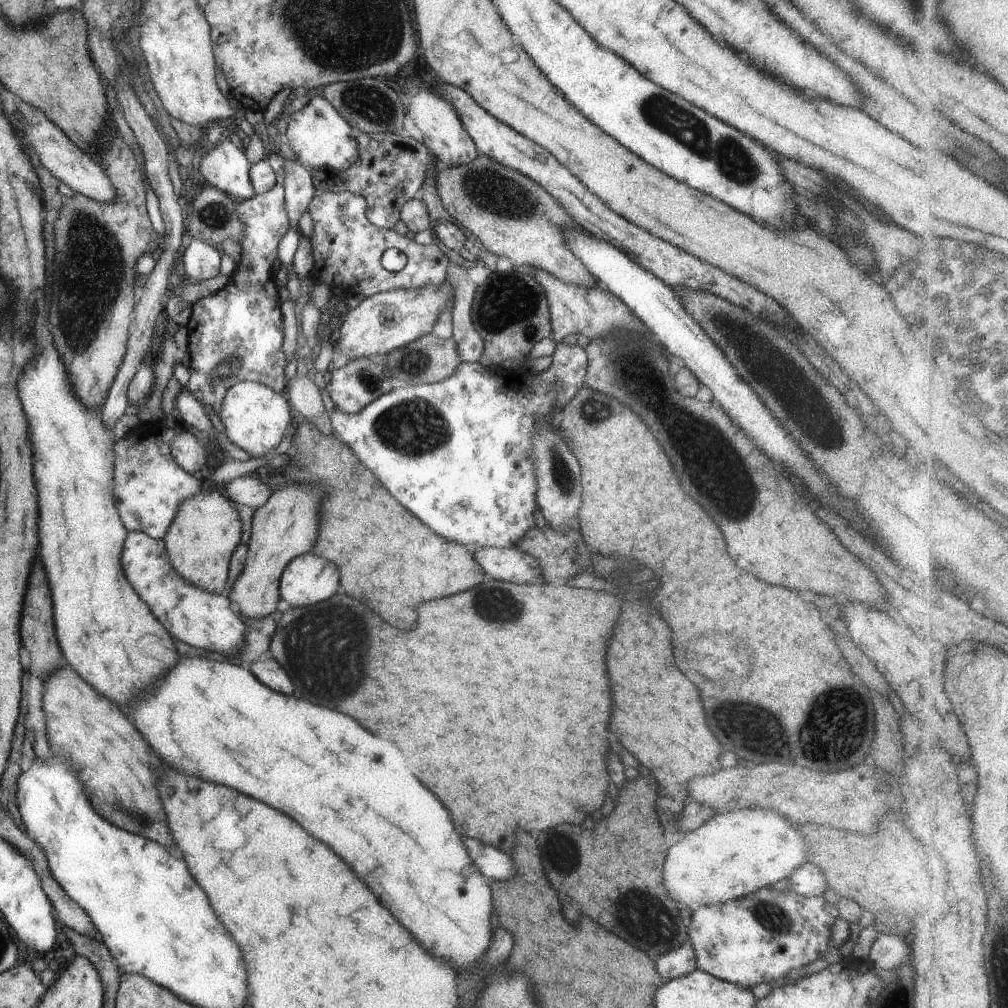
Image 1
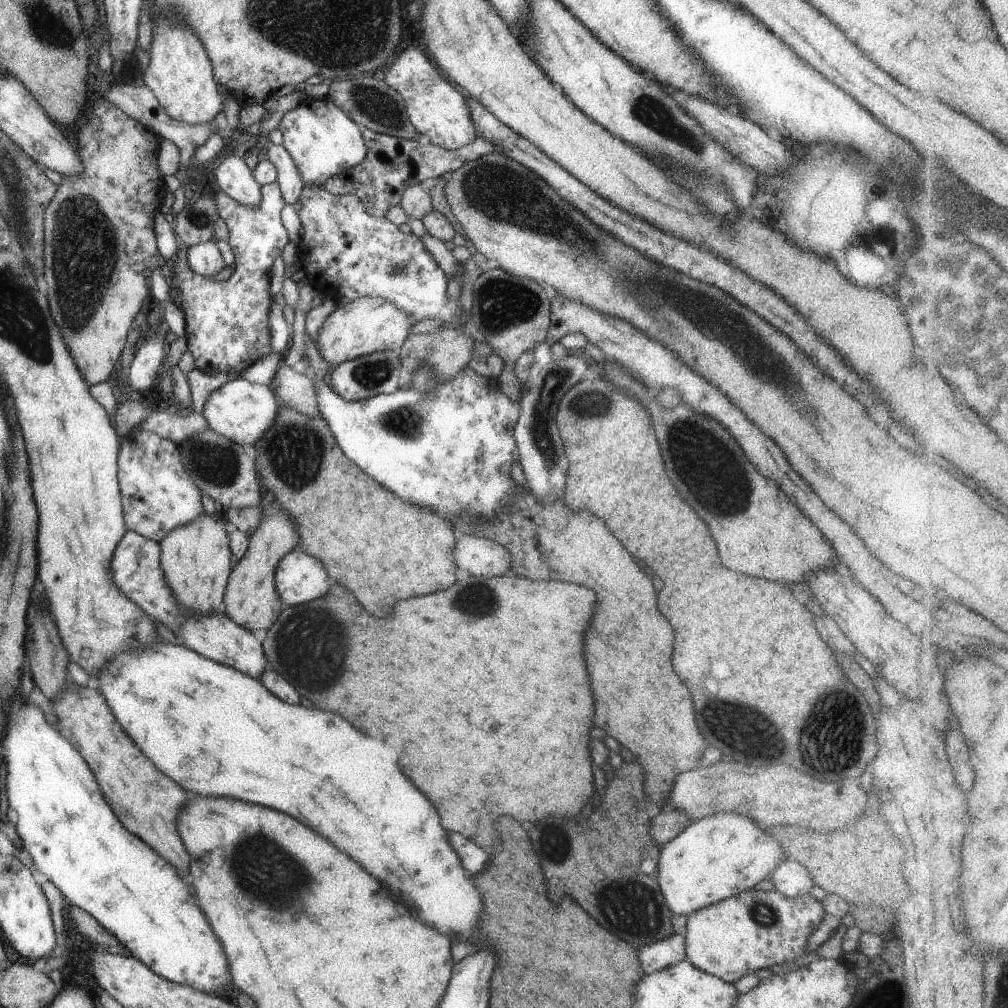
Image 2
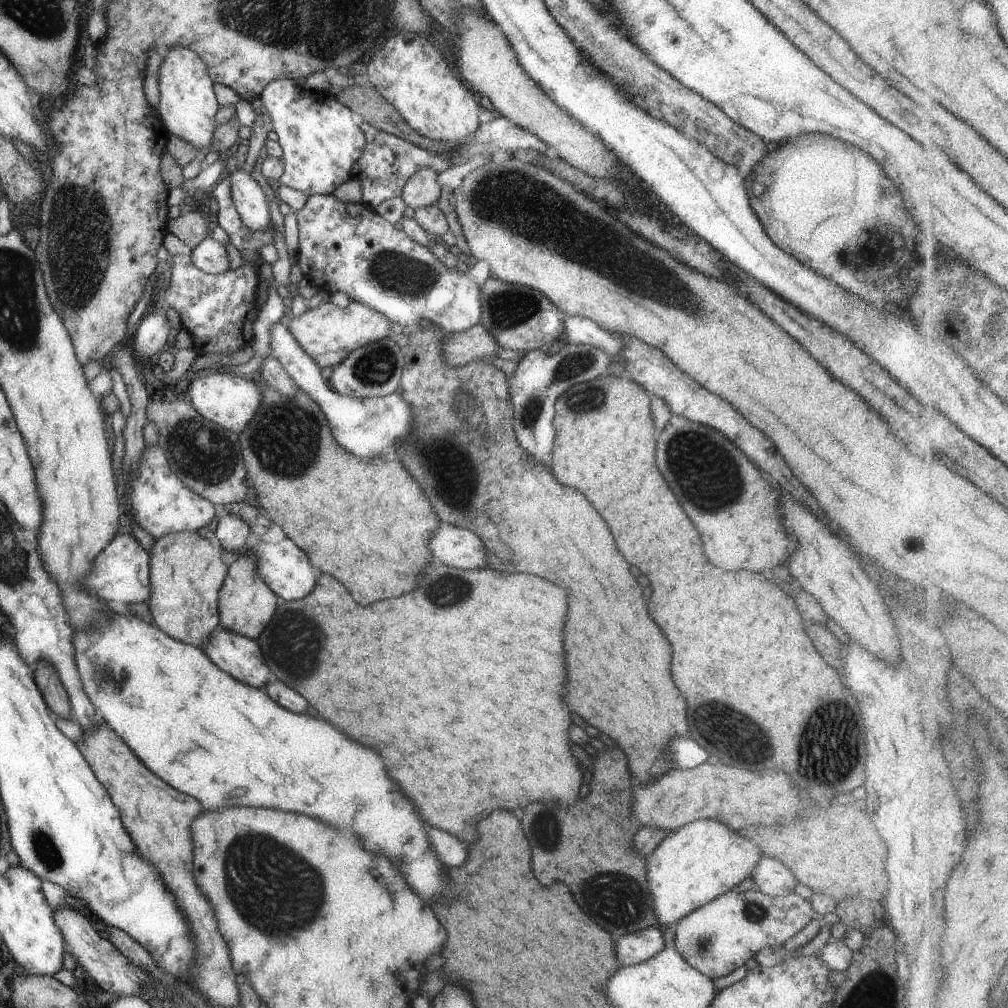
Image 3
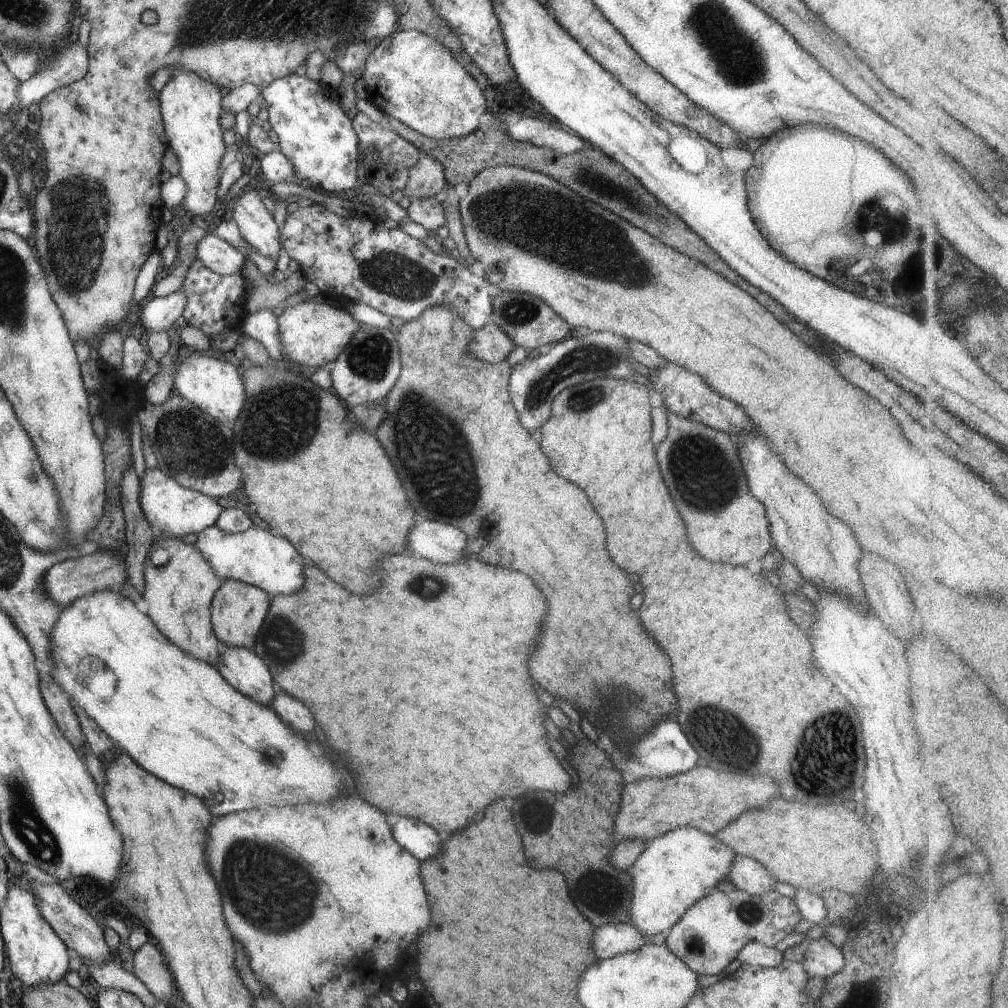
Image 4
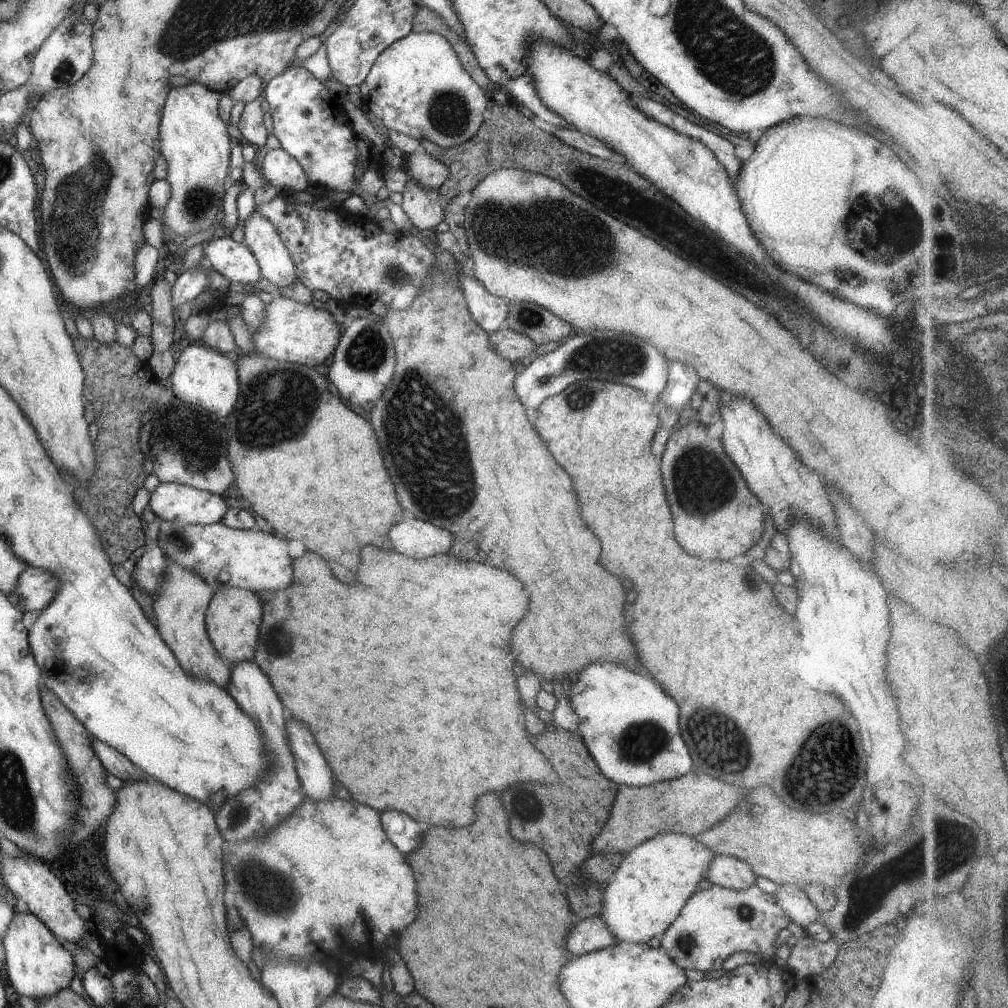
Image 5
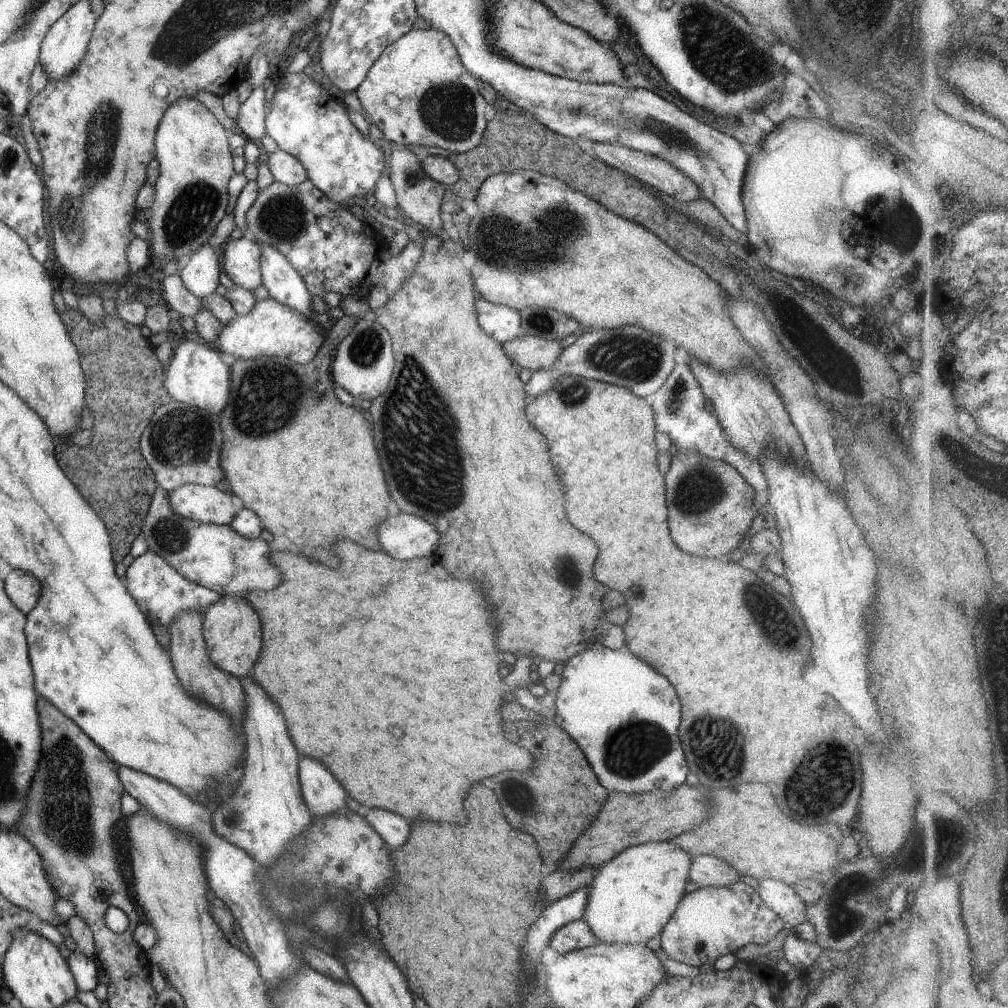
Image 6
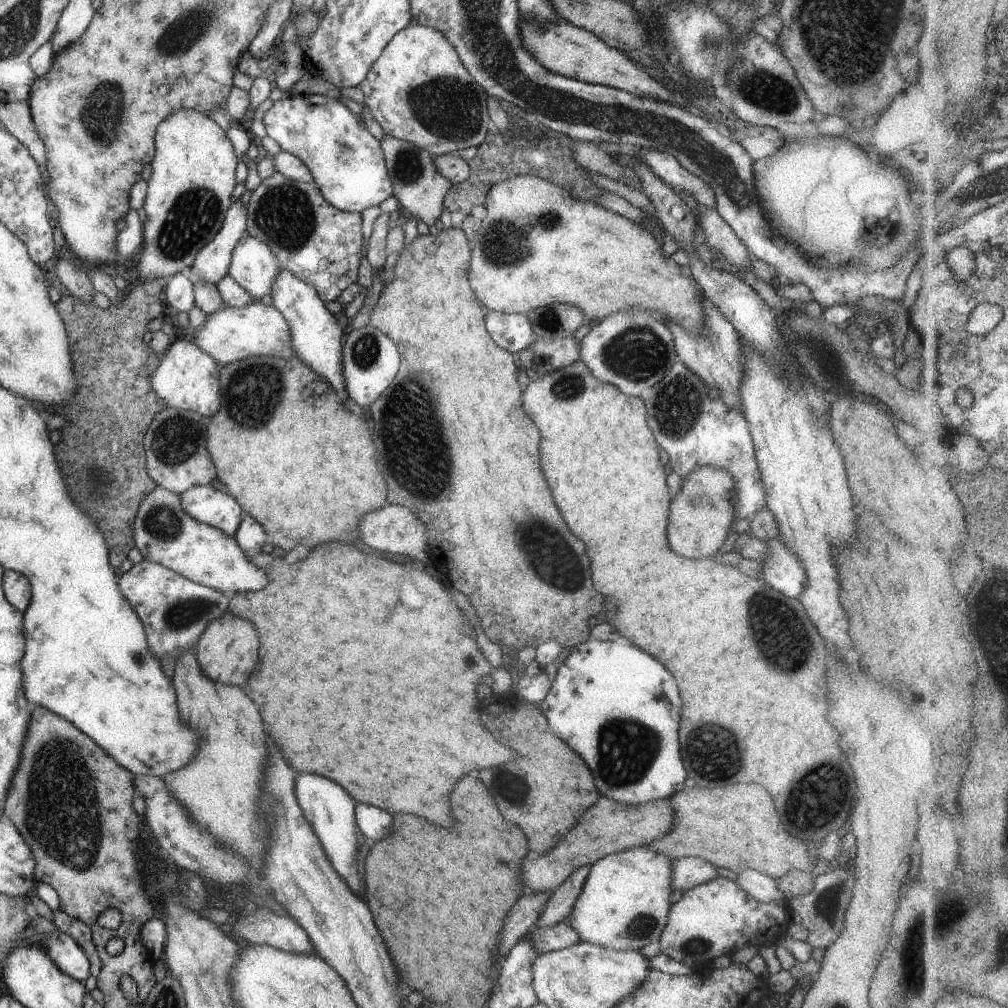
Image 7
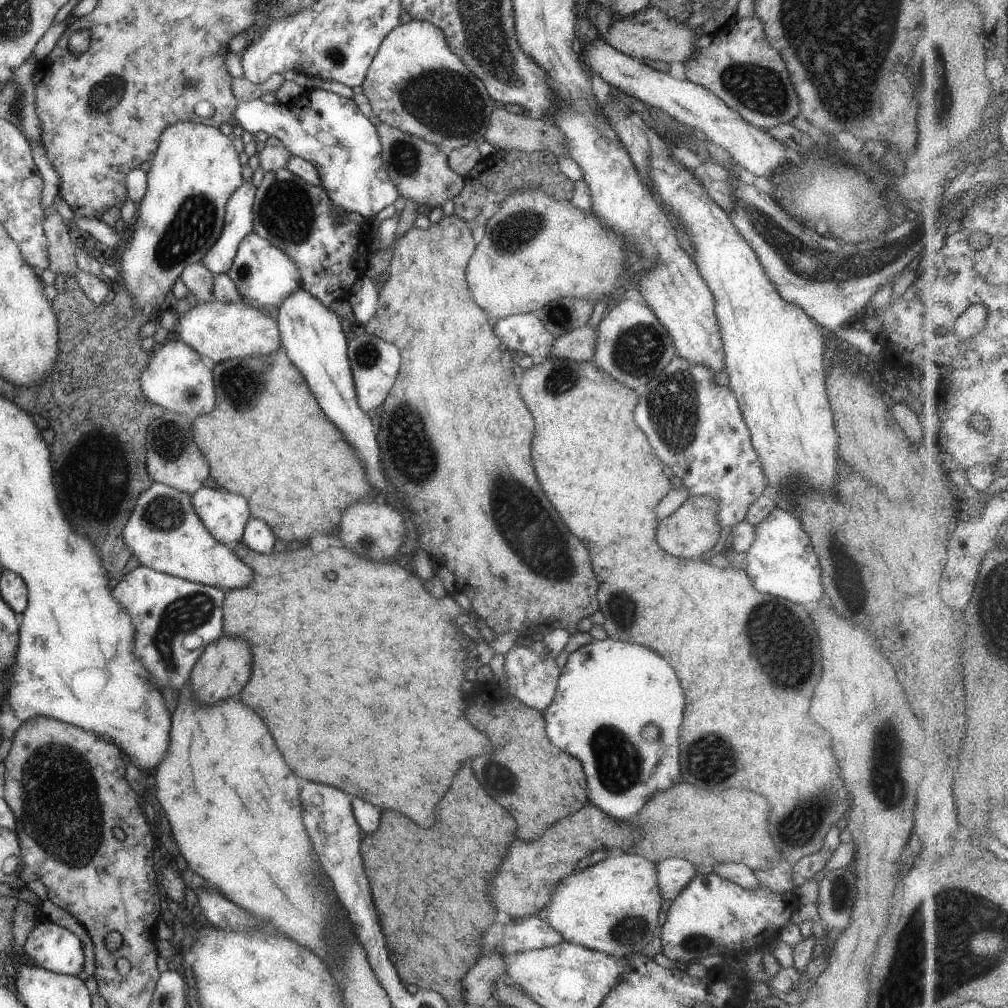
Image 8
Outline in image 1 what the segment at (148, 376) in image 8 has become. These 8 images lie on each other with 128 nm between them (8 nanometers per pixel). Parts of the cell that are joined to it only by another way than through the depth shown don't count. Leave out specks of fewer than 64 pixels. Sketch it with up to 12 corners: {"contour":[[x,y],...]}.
{"contour":[[240,381],[222,400],[227,437],[270,456],[292,421],[286,394]]}

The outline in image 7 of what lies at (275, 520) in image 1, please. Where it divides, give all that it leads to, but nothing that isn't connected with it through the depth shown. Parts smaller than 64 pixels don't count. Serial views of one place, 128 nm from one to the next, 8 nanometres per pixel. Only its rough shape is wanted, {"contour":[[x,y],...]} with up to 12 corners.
{"contour":[[224,614],[195,644],[200,670],[244,684],[258,662],[250,622]]}

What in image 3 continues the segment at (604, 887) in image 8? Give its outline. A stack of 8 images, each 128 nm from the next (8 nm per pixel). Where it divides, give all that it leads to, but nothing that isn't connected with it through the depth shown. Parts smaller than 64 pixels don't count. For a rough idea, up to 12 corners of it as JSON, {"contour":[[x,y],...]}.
{"contour":[[720,820],[669,833],[644,858],[658,924],[750,878],[752,840]]}

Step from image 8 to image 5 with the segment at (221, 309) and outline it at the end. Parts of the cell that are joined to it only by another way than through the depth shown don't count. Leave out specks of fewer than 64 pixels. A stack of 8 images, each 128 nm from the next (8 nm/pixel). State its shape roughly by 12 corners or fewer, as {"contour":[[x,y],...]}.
{"contour":[[278,293],[252,332],[259,355],[327,365],[342,327]]}

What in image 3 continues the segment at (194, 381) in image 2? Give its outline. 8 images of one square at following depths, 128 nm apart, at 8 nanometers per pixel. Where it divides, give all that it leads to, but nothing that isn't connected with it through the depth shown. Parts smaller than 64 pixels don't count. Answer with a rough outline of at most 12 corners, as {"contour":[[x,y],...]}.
{"contour":[[274,278],[266,302],[253,313],[249,329],[254,356],[226,366],[226,374],[250,377],[273,354],[270,328],[281,323],[288,299]]}

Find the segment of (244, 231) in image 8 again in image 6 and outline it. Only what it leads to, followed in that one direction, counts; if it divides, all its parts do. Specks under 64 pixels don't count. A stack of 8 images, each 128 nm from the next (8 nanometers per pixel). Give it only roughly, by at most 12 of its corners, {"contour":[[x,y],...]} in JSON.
{"contour":[[207,243],[181,280],[195,297],[219,286],[220,248]]}

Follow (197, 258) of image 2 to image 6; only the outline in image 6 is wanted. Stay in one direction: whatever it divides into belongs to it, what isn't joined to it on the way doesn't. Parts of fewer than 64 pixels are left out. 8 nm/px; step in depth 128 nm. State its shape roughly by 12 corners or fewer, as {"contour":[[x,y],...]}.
{"contour":[[246,235],[226,245],[223,270],[253,292],[263,284],[261,246]]}

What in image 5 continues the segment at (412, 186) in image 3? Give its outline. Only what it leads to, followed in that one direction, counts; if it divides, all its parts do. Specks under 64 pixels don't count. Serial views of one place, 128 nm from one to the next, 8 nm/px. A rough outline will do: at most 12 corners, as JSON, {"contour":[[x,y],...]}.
{"contour":[[421,149],[406,172],[421,186],[440,189],[448,166]]}

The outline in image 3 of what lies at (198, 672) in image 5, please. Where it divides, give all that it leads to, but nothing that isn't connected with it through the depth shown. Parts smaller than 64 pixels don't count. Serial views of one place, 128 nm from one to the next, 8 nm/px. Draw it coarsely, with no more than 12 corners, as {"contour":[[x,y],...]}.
{"contour":[[211,534],[149,550],[154,625],[201,648],[229,569]]}

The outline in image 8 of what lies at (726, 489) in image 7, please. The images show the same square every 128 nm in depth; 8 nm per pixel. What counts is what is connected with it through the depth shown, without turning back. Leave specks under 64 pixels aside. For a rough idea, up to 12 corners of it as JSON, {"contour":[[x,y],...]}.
{"contour":[[689,496],[659,521],[660,548],[701,559],[718,542],[718,502]]}

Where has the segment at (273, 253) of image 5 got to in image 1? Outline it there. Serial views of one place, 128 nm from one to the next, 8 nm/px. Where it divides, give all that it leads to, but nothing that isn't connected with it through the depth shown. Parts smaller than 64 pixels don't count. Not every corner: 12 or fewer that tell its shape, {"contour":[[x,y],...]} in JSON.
{"contour":[[226,136],[200,148],[204,180],[234,199],[255,195],[251,163]]}

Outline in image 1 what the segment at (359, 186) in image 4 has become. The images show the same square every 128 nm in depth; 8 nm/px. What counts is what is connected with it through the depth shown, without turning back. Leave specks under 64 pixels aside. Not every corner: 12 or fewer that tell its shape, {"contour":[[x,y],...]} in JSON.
{"contour":[[315,92],[283,140],[307,169],[358,157],[357,128]]}

